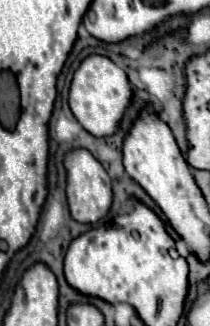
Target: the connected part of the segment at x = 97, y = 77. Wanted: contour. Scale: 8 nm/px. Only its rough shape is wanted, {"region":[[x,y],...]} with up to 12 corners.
{"region":[[88,56],[70,110],[98,138],[120,130],[134,96],[122,68]]}

